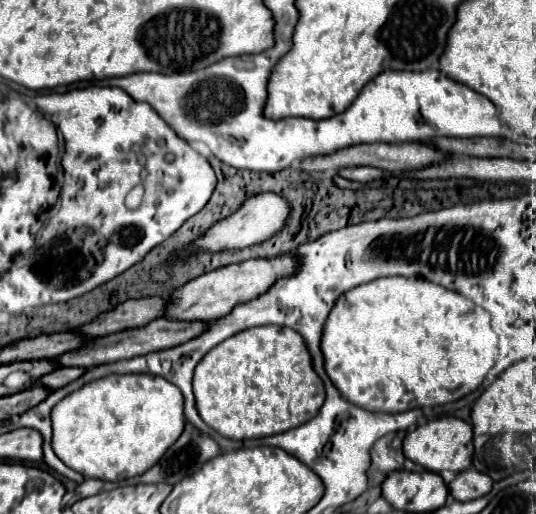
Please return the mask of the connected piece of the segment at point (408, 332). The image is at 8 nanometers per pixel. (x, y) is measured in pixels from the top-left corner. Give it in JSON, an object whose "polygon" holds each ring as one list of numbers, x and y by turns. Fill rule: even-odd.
{"polygon":[[408,277,376,279,376,281,364,283,360,287,350,289,344,295,340,295,324,323,324,333,322,333,320,345,322,345,320,349,324,355,324,371,330,377,330,381,336,385,336,389,342,393,342,397,348,399,352,405,372,411,372,413,404,413,410,409,422,409,422,407,434,407,434,405,458,401,458,399,466,397,468,393,472,393,484,381,488,369,496,363,496,357,498,357,498,337,490,327,490,315,482,307,476,307,472,301,458,295,456,291,444,289,426,279,408,279]]}

